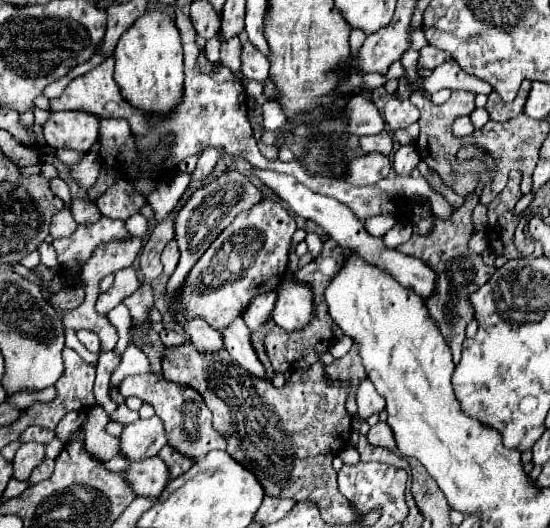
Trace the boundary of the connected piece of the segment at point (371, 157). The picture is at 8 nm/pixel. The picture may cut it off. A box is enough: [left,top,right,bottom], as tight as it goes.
[345,153,391,187]

